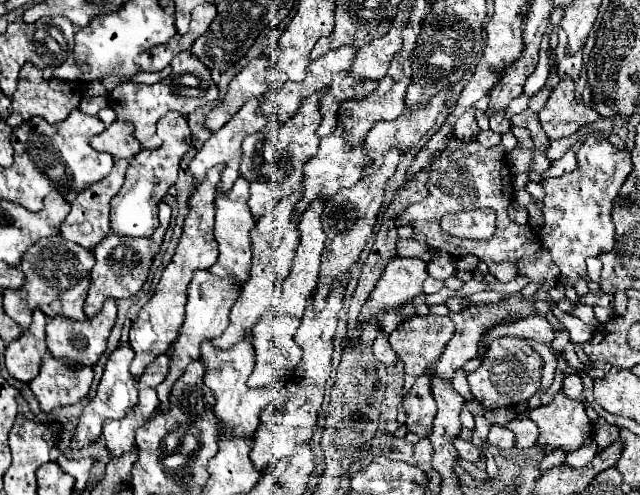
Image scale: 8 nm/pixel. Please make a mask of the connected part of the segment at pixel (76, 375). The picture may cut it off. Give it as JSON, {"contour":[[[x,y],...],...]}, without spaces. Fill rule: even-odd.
{"contour":[[[46,355],[40,367],[40,375],[30,383],[30,389],[36,395],[40,409],[50,413],[54,407],[82,401],[90,391],[92,377],[94,373],[90,367],[80,367],[74,371],[66,367],[66,363],[58,363],[58,359]]]}

